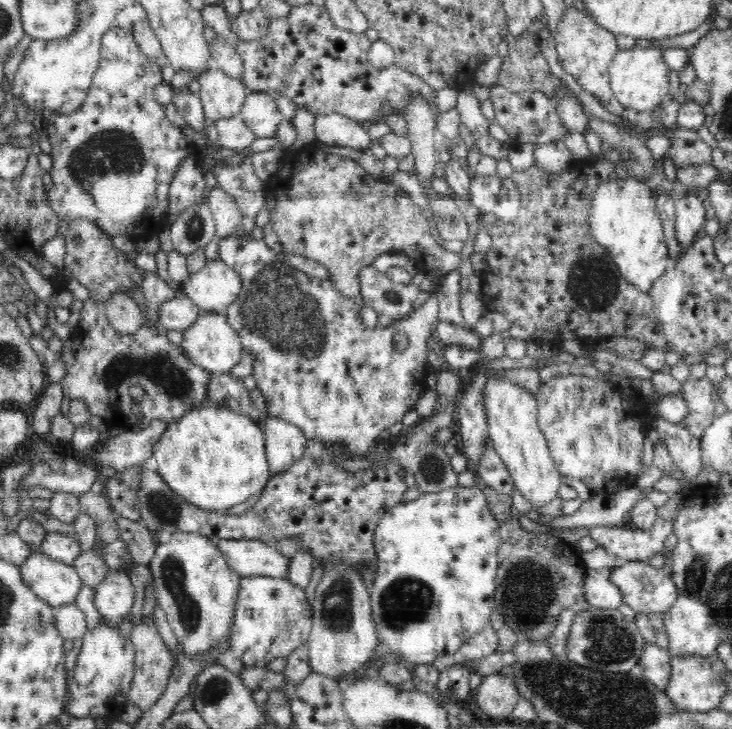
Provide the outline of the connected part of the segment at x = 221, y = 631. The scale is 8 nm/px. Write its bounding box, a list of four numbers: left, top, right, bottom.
[148,532,242,660]

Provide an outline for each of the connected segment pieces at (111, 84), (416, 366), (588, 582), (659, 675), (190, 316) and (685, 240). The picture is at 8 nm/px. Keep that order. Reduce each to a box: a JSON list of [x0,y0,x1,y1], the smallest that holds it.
[[42,28,199,248],[217,234,439,457],[584,570,622,610],[636,644,672,691],[158,295,200,331],[675,194,706,244]]

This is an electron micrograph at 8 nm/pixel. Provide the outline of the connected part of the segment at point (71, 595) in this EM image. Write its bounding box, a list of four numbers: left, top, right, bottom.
[19,552,83,606]

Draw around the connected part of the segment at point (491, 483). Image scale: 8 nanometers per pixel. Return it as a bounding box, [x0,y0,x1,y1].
[476,441,517,497]

